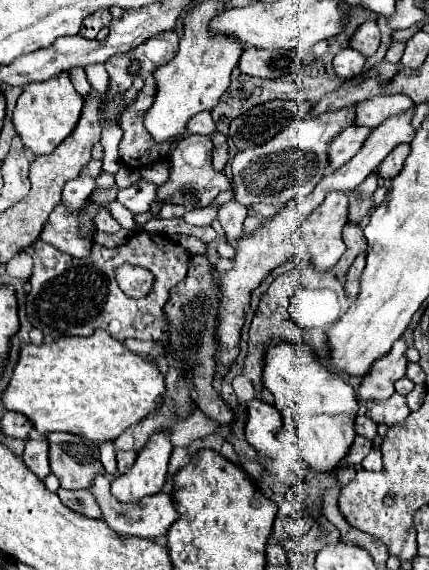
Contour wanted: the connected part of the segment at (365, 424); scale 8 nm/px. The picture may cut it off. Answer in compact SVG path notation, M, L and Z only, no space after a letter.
M358 416L356 418L356 434L364 436L368 440L374 440L374 436L376 436L376 424L368 416Z

